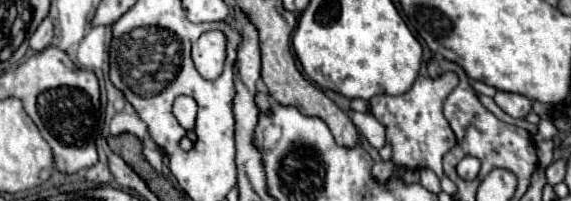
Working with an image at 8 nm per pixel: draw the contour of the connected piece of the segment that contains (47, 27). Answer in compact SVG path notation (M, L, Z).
M45 18L41 22L41 26L35 30L35 34L31 36L29 40L29 46L35 50L35 52L41 52L45 50L49 44L51 44L51 38L53 38L53 24L49 18Z

